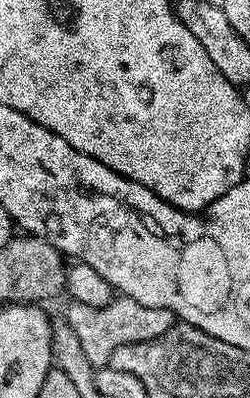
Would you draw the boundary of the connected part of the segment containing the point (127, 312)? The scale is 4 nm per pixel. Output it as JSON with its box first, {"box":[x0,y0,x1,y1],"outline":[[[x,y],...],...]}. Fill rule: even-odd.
{"box":[65,295,177,367],"outline":[[[122,295],[116,296],[115,300],[105,307],[85,307],[85,303],[76,301],[71,301],[68,306],[65,319],[77,334],[81,351],[85,351],[85,355],[95,367],[106,366],[117,347],[125,343],[157,339],[177,323],[173,311],[165,311],[161,307],[145,307],[145,303],[137,303],[137,299]]]}

